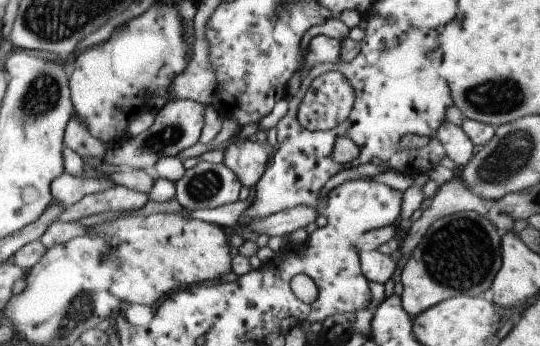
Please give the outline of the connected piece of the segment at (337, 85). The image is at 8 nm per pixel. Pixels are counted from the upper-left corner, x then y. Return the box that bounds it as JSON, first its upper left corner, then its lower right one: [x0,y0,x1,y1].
[298,70,355,131]

